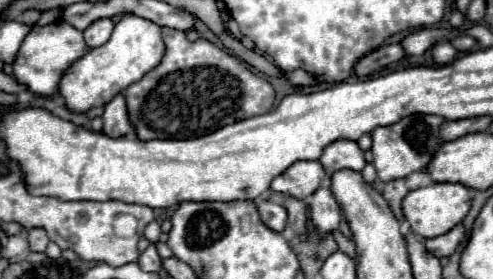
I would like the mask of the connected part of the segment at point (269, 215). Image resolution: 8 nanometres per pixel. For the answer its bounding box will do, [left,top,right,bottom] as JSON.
[258,201,286,231]

